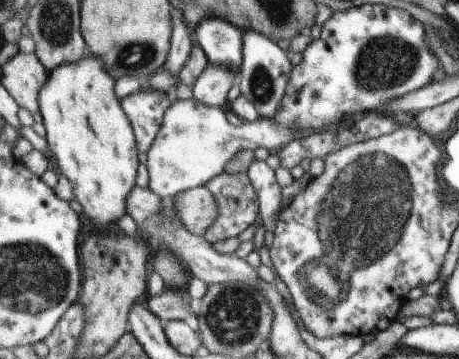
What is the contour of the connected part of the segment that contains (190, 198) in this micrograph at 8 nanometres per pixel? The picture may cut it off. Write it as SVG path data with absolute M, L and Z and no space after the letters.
M207 186L187 190L172 200L180 221L193 235L205 238L220 218L218 201Z

